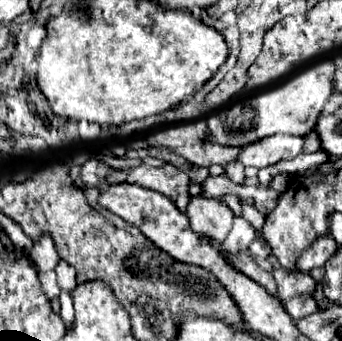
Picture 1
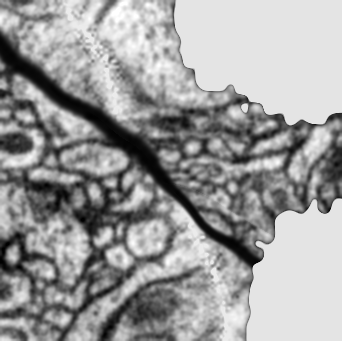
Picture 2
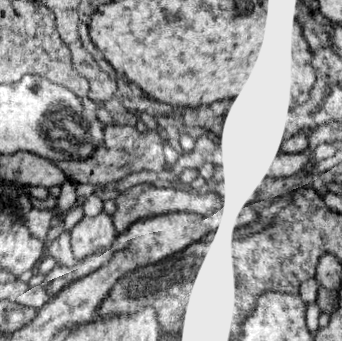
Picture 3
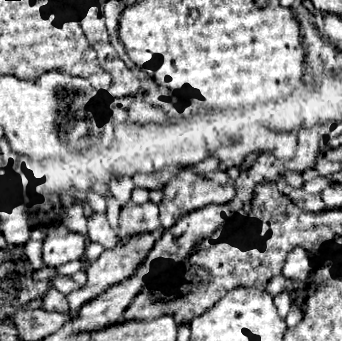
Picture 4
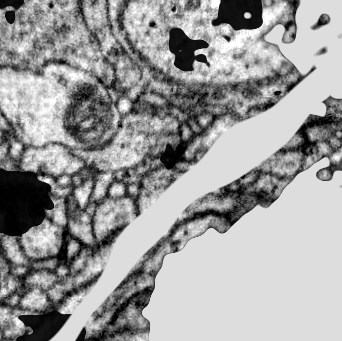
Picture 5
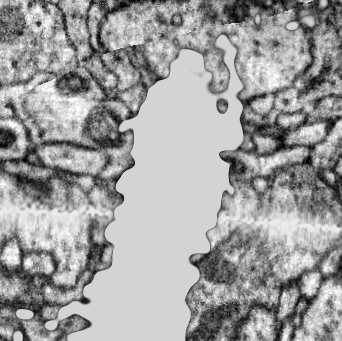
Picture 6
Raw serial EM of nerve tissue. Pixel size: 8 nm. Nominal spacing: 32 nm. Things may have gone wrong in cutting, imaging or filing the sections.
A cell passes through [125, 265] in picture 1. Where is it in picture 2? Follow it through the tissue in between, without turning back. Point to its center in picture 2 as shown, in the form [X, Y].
[201, 310]

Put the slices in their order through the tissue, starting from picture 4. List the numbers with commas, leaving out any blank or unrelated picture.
4, 5, 3, 1, 2, 6

